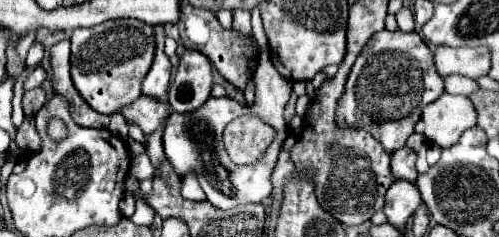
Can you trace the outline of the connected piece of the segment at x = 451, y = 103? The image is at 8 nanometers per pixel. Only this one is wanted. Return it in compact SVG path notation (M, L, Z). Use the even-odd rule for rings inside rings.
M444 92L424 108L422 120L426 126L424 136L440 148L448 148L460 140L464 130L476 126L476 110L468 96Z

